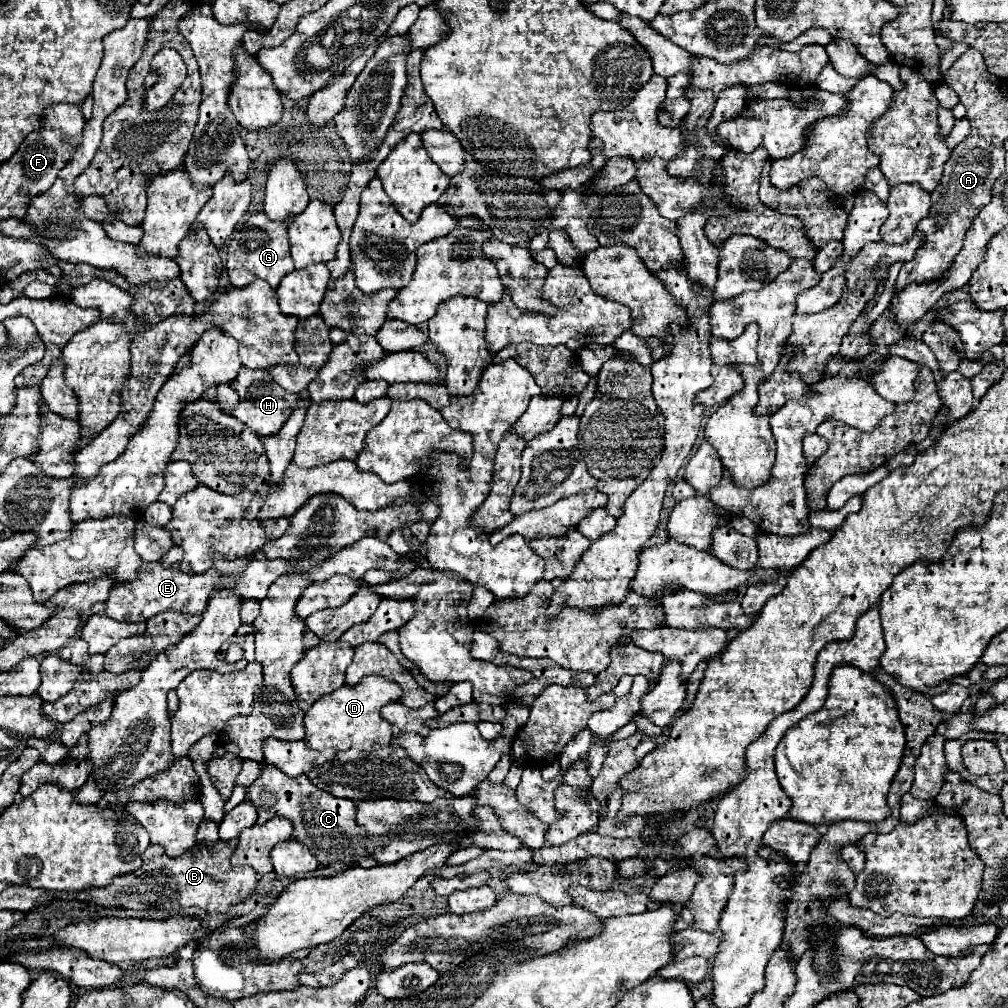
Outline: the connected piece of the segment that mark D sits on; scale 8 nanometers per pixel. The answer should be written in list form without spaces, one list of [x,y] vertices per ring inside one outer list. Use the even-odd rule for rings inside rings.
[[[365,676],[361,684],[357,686],[341,686],[335,692],[329,692],[321,696],[305,714],[305,742],[313,750],[367,750],[373,752],[377,748],[389,746],[397,728],[389,724],[385,718],[381,718],[381,708],[391,702],[399,702],[401,698],[401,686],[393,680],[387,680],[383,676]]]

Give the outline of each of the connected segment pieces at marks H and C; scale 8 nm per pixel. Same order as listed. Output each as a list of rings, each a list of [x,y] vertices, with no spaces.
[[[243,366],[237,374],[237,378],[231,382],[231,386],[237,390],[241,402],[229,414],[233,414],[237,420],[243,420],[261,438],[277,434],[281,430],[281,426],[285,424],[285,420],[289,418],[291,410],[295,408],[297,400],[299,400],[297,394],[289,394],[279,384],[275,384],[269,378],[267,370],[249,370],[249,368]]]
[[[269,764],[261,772],[261,780],[247,788],[247,796],[257,808],[257,824],[265,824],[273,816],[287,818],[293,824],[293,838],[305,844],[321,866],[329,866],[339,874],[357,866],[359,858],[371,858],[367,848],[357,844],[357,840],[365,840],[365,832],[355,824],[355,802],[321,792],[305,774],[291,778]]]

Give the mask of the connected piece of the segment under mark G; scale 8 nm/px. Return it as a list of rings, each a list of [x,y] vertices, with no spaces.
[[[265,212],[251,214],[227,244],[227,274],[231,284],[237,288],[243,288],[257,278],[263,278],[271,284],[271,288],[277,288],[281,278],[293,270],[295,266],[289,254],[287,224],[283,220],[269,220]]]

